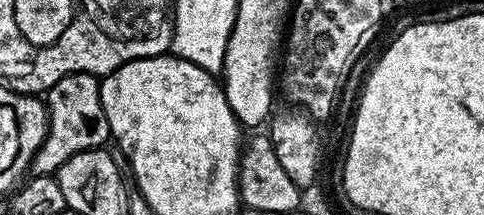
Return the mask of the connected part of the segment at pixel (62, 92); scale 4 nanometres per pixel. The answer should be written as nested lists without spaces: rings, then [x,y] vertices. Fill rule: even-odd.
[[[70,72],[68,76],[60,78],[52,88],[47,89],[45,93],[47,137],[33,158],[29,169],[31,176],[50,176],[58,173],[62,164],[69,162],[69,158],[73,158],[82,152],[94,152],[102,149],[106,145],[103,143],[112,139],[112,134],[109,130],[109,118],[105,118],[105,110],[101,106],[99,81],[100,77],[92,76],[90,72]]]

